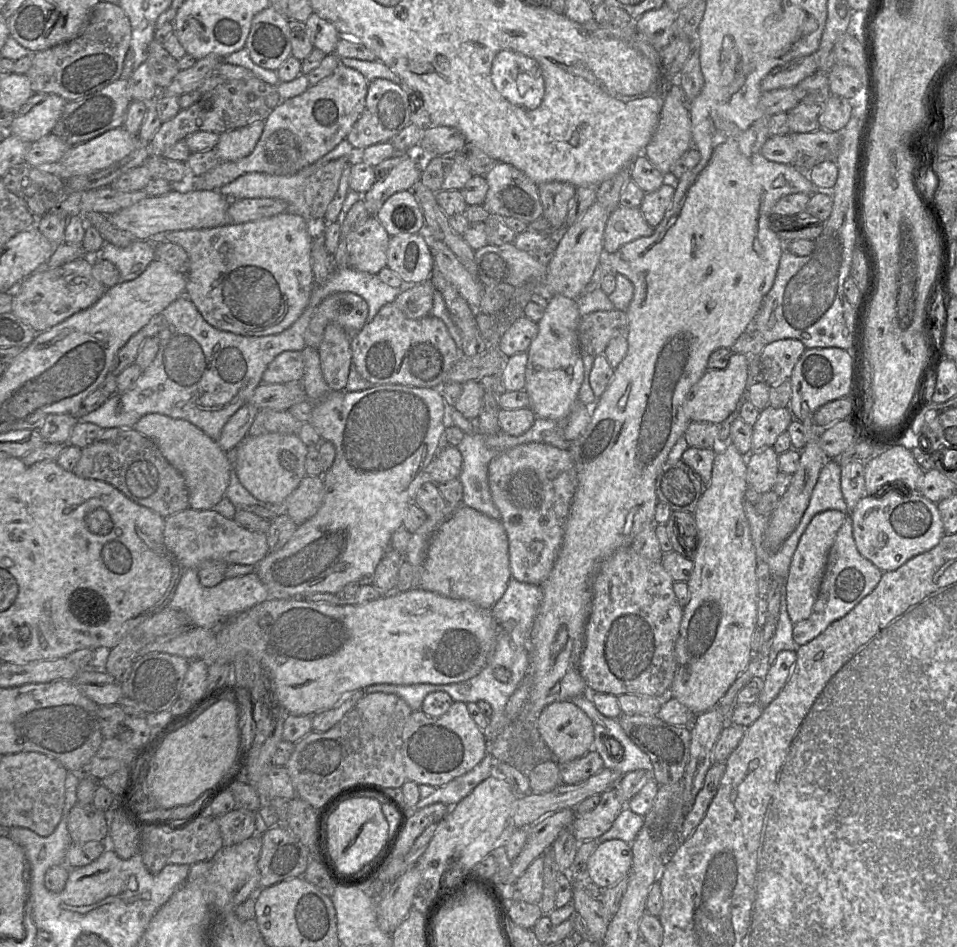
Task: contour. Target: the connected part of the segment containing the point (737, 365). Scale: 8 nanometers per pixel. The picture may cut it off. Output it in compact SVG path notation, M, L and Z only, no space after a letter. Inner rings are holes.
M732 352L728 365L723 369L707 370L687 395L684 411L691 421L722 423L734 410L746 389L748 378L748 360L744 354Z

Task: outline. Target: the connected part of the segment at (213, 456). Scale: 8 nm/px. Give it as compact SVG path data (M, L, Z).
M159 413L142 416L133 427L156 443L166 460L178 470L188 489L189 507L211 510L225 497L232 465L219 444L192 423Z

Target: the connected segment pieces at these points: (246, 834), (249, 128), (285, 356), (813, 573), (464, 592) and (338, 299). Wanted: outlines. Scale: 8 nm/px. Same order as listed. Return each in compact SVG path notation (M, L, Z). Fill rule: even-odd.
M234 809L229 813L215 817L219 826L223 847L239 844L256 834L256 812L246 809Z
M256 121L242 128L223 132L214 147L220 162L237 161L255 148L264 128L264 121Z
M284 351L267 366L262 375L264 384L302 382L304 359L302 351Z
M839 510L822 511L813 517L799 540L785 582L787 609L793 624L807 619L812 612L826 570L828 554L845 519L846 514Z
M465 505L457 507L434 533L420 568L420 588L444 597L468 600L484 609L491 609L503 597L511 578L508 538L501 521Z
M337 292L327 296L315 309L304 333L307 347L318 349L325 328L330 323L342 326L351 336L357 334L366 324L367 302L351 292Z

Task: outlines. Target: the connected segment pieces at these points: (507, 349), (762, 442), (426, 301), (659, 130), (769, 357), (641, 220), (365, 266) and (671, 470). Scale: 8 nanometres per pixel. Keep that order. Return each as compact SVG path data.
M521 316L504 333L498 342L498 350L508 358L520 352L527 352L538 333L538 324Z
M768 405L761 410L757 421L752 426L752 452L772 447L777 437L787 431L793 419L788 407L774 408Z
M430 280L406 285L394 303L409 319L420 319L431 314L435 288Z
M675 81L668 87L656 130L642 154L669 177L671 167L692 146L688 103L682 88Z
M791 338L767 343L759 355L761 380L770 387L790 380L793 368L805 349L801 341Z
M617 206L607 220L603 249L605 254L616 252L623 245L641 237L649 237L655 228L650 226L639 207Z
M370 216L347 237L350 268L378 274L387 267L390 236L377 218Z
M681 459L677 462L666 461L656 477L656 494L660 502L665 503L672 511L694 513L697 503L704 491L704 485L696 472Z

